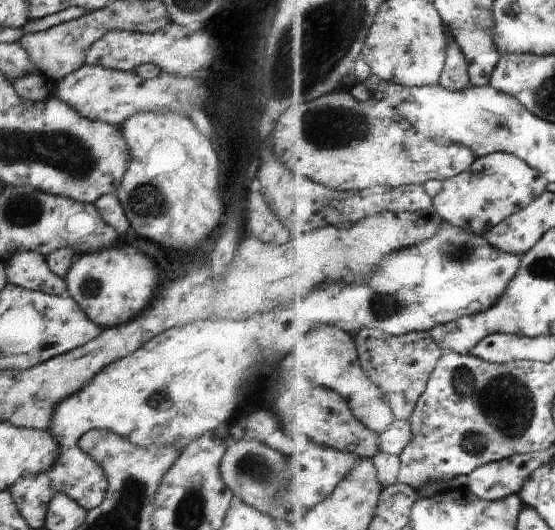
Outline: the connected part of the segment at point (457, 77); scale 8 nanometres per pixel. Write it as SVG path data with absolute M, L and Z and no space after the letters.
M449 28L449 35L449 61L446 64L445 73L442 74L441 84L448 91L466 91L474 87L469 59L466 57L465 51L462 51L460 45L456 43L452 28Z

